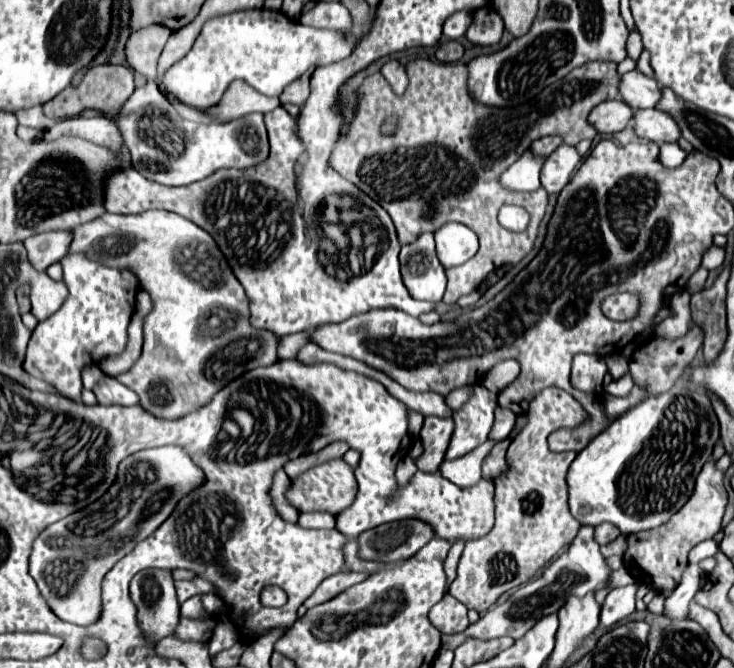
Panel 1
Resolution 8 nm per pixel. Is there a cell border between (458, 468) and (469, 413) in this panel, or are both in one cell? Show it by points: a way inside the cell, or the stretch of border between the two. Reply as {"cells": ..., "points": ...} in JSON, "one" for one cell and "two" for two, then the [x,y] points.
{"cells":"two","points":[[445,460],[453,461],[453,459],[459,459],[459,457],[467,455],[475,447],[483,445],[488,440]]}

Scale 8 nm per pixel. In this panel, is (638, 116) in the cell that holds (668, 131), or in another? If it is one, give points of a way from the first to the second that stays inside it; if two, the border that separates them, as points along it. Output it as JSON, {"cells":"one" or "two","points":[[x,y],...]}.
{"cells":"one","points":[[653,122]]}

